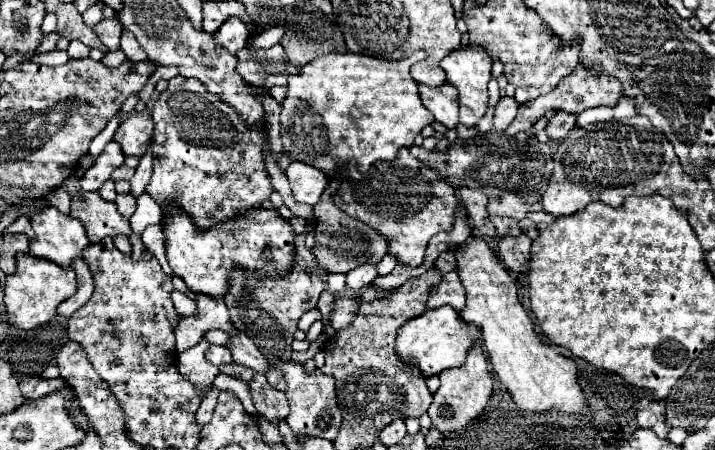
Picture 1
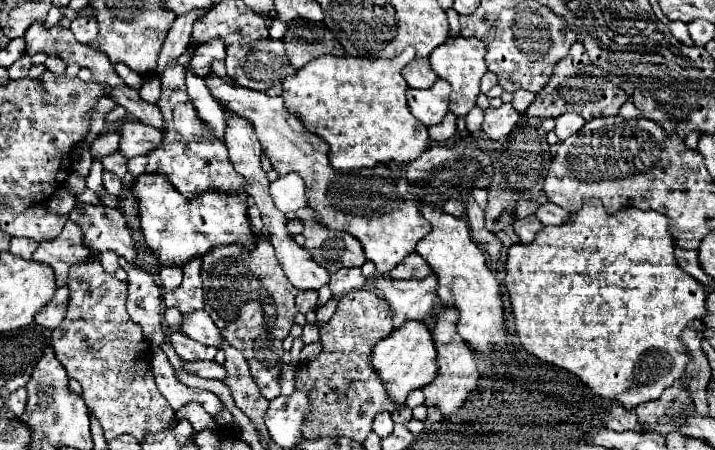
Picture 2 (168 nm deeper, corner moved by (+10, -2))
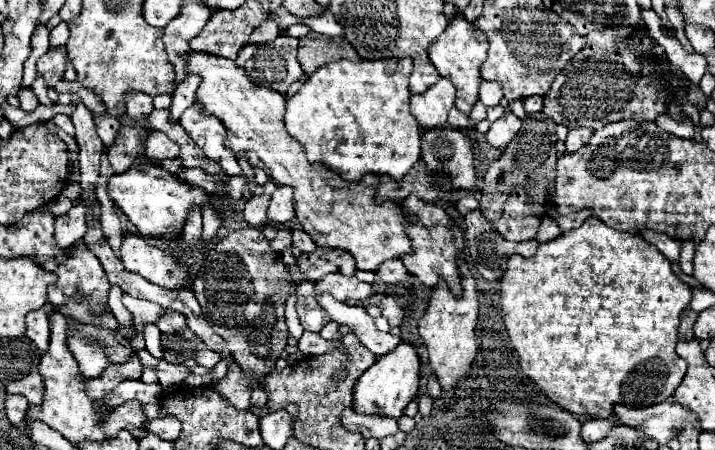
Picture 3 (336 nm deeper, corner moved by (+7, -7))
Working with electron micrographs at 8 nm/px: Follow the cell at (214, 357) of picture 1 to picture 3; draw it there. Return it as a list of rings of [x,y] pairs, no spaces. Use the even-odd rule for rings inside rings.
[[[189,328],[177,334],[161,334],[161,348],[165,360],[173,364],[185,364],[187,368],[191,366],[213,368],[221,360],[221,354],[207,348],[203,340]]]

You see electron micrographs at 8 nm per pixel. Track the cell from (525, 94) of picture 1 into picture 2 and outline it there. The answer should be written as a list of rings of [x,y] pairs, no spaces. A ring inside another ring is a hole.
[[[516,91],[514,93],[514,99],[512,99],[512,105],[514,105],[514,109],[518,111],[518,113],[522,113],[522,111],[526,111],[526,107],[530,107],[530,103],[534,101],[534,93],[530,93],[530,91]]]

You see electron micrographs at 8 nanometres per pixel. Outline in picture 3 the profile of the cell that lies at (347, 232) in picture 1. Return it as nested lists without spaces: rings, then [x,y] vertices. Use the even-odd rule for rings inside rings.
[[[317,248],[313,254],[301,254],[297,258],[297,266],[305,280],[319,280],[321,276],[329,272],[341,272],[341,274],[355,274],[357,266],[353,264],[353,258],[349,258],[349,252],[337,252],[335,248]]]

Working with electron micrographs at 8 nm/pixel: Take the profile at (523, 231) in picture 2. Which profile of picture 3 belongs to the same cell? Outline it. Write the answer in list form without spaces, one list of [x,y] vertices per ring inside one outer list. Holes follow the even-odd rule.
[[[545,216],[545,218],[541,220],[541,226],[539,226],[539,232],[537,232],[535,240],[537,240],[537,242],[547,242],[547,240],[553,240],[553,238],[557,238],[557,236],[561,236],[561,234],[563,234],[563,232],[561,232],[561,228],[557,226],[557,222],[555,222],[553,218]]]

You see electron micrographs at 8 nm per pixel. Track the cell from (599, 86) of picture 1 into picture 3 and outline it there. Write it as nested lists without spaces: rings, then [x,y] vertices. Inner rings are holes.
[[[639,24],[637,28],[637,36],[631,40],[617,40],[615,30],[599,30],[599,32],[589,32],[587,34],[587,48],[581,50],[553,80],[551,90],[545,94],[545,116],[553,118],[557,124],[565,124],[567,128],[591,128],[591,130],[601,130],[605,124],[611,122],[619,122],[619,120],[657,120],[657,116],[667,112],[667,104],[665,98],[661,96],[661,72],[655,70],[651,76],[643,74],[643,54],[649,50],[655,50],[655,46],[651,44],[651,38],[647,34],[645,24]]]

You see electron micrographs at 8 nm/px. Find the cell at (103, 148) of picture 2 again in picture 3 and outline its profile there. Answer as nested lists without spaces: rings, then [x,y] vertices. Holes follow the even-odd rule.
[[[95,114],[93,120],[95,120],[95,128],[97,128],[99,138],[103,140],[105,146],[109,146],[113,142],[113,138],[117,136],[117,128],[121,126],[121,122],[109,114]]]

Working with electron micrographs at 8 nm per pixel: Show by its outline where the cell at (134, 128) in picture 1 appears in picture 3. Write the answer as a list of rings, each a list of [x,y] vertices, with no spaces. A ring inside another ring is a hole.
[[[151,132],[147,138],[147,152],[145,156],[153,162],[161,162],[167,158],[177,158],[179,156],[179,146],[167,138],[163,132]]]

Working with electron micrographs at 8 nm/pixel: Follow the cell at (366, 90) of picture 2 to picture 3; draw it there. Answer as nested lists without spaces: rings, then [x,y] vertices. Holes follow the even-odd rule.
[[[383,58],[369,62],[349,62],[339,60],[329,66],[317,68],[309,80],[287,98],[285,126],[287,132],[301,142],[307,158],[311,162],[323,162],[333,168],[345,180],[361,180],[365,174],[391,176],[401,180],[409,168],[419,160],[419,124],[409,110],[411,92],[407,88],[413,62],[409,58]]]

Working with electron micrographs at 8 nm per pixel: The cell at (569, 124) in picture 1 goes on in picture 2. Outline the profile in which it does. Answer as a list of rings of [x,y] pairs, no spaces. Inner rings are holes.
[[[564,113],[560,117],[556,117],[556,127],[554,127],[554,133],[558,135],[558,139],[568,139],[570,135],[574,135],[586,121],[578,115],[578,113]]]

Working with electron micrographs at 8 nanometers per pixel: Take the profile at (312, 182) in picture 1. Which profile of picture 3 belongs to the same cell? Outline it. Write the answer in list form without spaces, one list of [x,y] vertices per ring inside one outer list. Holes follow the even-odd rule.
[[[277,186],[273,192],[267,216],[275,224],[289,224],[295,218],[295,208],[293,208],[293,188],[289,186]]]

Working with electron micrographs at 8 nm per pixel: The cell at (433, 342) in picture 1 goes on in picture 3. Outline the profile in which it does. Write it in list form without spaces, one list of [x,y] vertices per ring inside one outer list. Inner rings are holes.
[[[403,342],[389,356],[375,360],[375,364],[357,380],[353,390],[353,410],[359,414],[379,414],[389,418],[401,418],[405,406],[415,398],[419,390],[421,362],[415,346]]]

